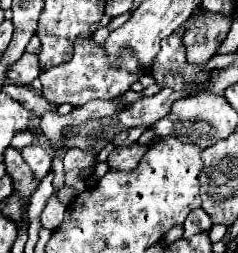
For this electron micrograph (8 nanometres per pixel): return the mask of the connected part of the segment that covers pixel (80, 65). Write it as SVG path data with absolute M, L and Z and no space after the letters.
M77 39L71 61L55 65L49 71L41 71L39 75L43 83L41 93L49 103L53 105L71 103L73 107L81 107L93 99L115 99L117 95L125 93L139 77L141 71L137 71L137 63L133 63L129 55L121 59L121 67L109 67L109 63L105 63L105 49L97 47L93 39Z

